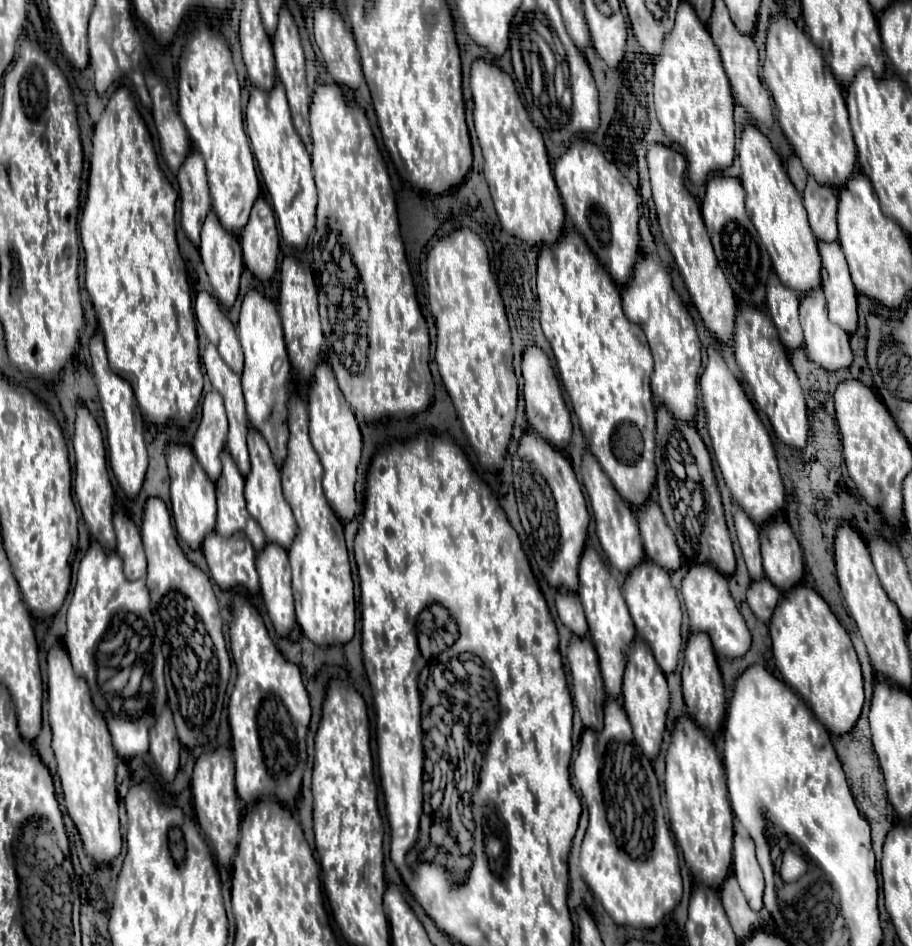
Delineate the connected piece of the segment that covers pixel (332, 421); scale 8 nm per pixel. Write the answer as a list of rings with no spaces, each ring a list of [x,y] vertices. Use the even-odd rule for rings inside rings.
[[[318,363],[316,367],[316,381],[308,393],[308,415],[310,415],[310,441],[314,451],[320,457],[320,463],[324,467],[324,495],[334,509],[334,513],[342,521],[354,519],[356,509],[356,467],[360,463],[362,455],[362,435],[356,423],[354,413],[350,411],[350,405],[340,393],[340,387],[336,383],[336,377],[328,363]]]

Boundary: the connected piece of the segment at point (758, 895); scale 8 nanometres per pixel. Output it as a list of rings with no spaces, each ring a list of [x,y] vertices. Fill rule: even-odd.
[[[734,835],[734,861],[732,873],[738,879],[738,885],[754,911],[762,909],[762,893],[764,893],[764,877],[754,853],[754,843],[748,835]]]

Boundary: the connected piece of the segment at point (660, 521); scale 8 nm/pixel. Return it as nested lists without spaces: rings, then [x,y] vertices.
[[[646,501],[646,505],[638,511],[638,523],[646,557],[666,571],[676,571],[682,555],[656,501]]]

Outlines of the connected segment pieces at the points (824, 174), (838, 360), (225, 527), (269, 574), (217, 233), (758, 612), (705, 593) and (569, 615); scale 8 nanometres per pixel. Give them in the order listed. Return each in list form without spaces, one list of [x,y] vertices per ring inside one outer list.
[[[778,17],[770,23],[766,37],[764,79],[772,93],[778,123],[792,143],[802,167],[820,183],[828,187],[842,187],[856,165],[856,145],[844,105],[842,89],[834,75],[826,69],[820,49],[812,45],[810,37],[796,27],[788,17]]]
[[[820,287],[814,289],[810,295],[802,297],[802,301],[800,301],[800,323],[804,329],[804,351],[814,365],[832,373],[838,369],[846,369],[852,363],[852,349],[850,349],[848,335],[828,319],[826,301],[824,301],[824,293]]]
[[[228,451],[222,453],[222,475],[216,483],[216,501],[218,501],[218,519],[216,533],[222,537],[230,537],[234,533],[244,533],[254,551],[260,551],[266,541],[260,525],[252,521],[246,501],[244,501],[244,477],[240,475],[234,459]]]
[[[268,543],[256,555],[256,571],[260,577],[260,593],[278,637],[288,635],[296,627],[292,581],[288,555],[280,545]]]
[[[212,211],[208,213],[204,227],[202,227],[200,255],[202,255],[202,263],[206,267],[206,273],[208,273],[208,281],[212,285],[212,295],[218,299],[218,303],[224,309],[230,309],[236,301],[236,295],[238,295],[238,285],[240,285],[240,275],[244,271],[244,261],[242,261],[238,239],[232,233],[228,233],[220,225],[220,221],[216,221],[216,215]]]
[[[764,577],[764,579],[760,579],[760,581],[756,581],[756,583],[750,585],[746,599],[748,599],[750,609],[754,611],[754,615],[756,615],[760,621],[770,621],[770,617],[772,617],[772,613],[774,613],[774,607],[776,607],[776,603],[778,603],[778,599],[780,599],[780,593],[778,593],[778,589]]]
[[[692,565],[682,579],[682,597],[684,597],[692,631],[708,633],[714,645],[714,653],[718,657],[738,659],[748,651],[752,637],[728,591],[728,579],[724,579],[722,573],[718,573],[714,567],[708,565]]]
[[[558,591],[556,593],[556,609],[560,621],[580,639],[588,639],[588,625],[584,617],[584,609],[580,605],[578,595],[568,593],[568,591]]]

